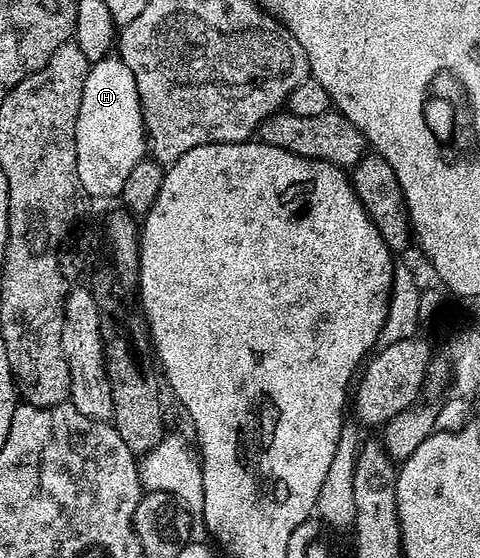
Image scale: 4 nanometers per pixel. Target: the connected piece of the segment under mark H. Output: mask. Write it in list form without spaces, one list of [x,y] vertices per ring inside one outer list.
[[[106,55],[89,67],[75,120],[75,157],[85,195],[91,199],[119,197],[127,175],[145,159],[147,152],[144,115],[134,76],[119,55]]]

